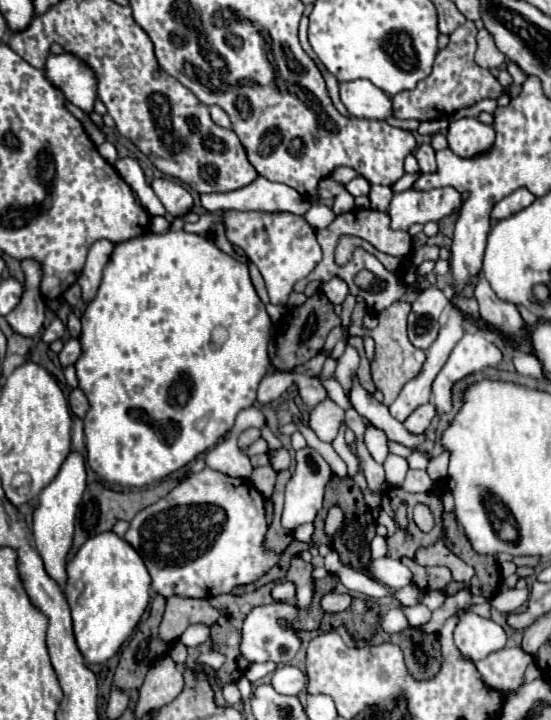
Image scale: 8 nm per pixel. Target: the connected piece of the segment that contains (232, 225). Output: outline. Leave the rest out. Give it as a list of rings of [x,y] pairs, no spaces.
[[[226,211],[224,219],[226,219],[224,229],[228,241],[232,245],[238,245],[248,255],[248,259],[256,263],[256,267],[260,269],[266,281],[270,303],[286,307],[296,281],[306,277],[322,257],[314,229],[300,215],[292,215],[292,213]]]

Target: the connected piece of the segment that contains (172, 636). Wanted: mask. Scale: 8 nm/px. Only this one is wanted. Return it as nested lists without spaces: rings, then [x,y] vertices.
[[[168,597],[166,613],[160,623],[160,637],[164,641],[176,641],[192,623],[206,623],[206,617],[218,617],[220,611],[208,603],[208,599],[192,597]]]

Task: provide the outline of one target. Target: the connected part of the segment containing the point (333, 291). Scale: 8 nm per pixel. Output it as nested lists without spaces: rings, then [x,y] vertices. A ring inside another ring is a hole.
[[[338,277],[332,278],[330,281],[322,285],[322,292],[328,297],[333,304],[342,304],[349,294],[348,286]]]

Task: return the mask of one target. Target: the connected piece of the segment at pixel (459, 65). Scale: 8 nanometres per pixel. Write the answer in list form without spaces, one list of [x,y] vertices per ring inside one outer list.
[[[466,21],[460,25],[454,33],[450,33],[450,43],[438,51],[434,69],[430,77],[422,79],[414,89],[396,93],[392,99],[392,115],[398,119],[418,119],[418,121],[432,121],[440,117],[448,117],[450,113],[474,105],[480,99],[496,99],[504,87],[496,81],[496,77],[488,71],[476,65],[474,53],[476,53],[476,35],[478,29],[472,21]]]

